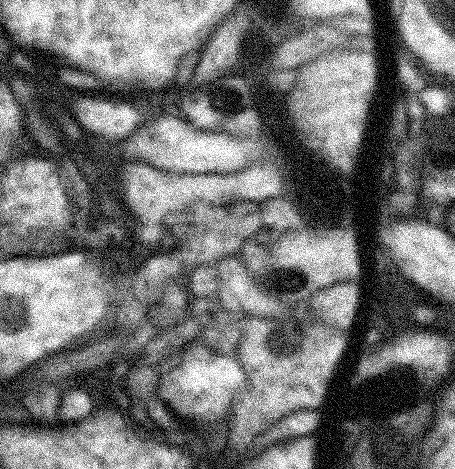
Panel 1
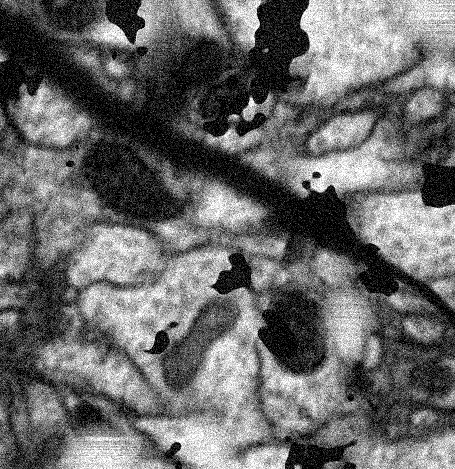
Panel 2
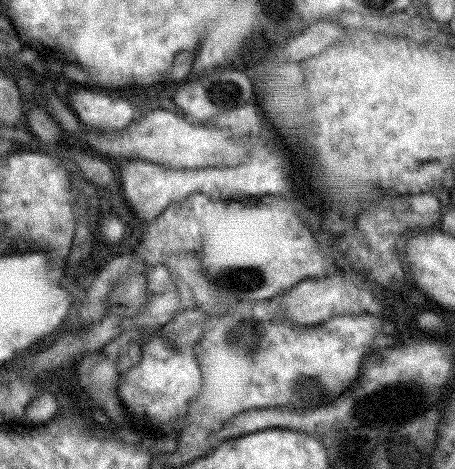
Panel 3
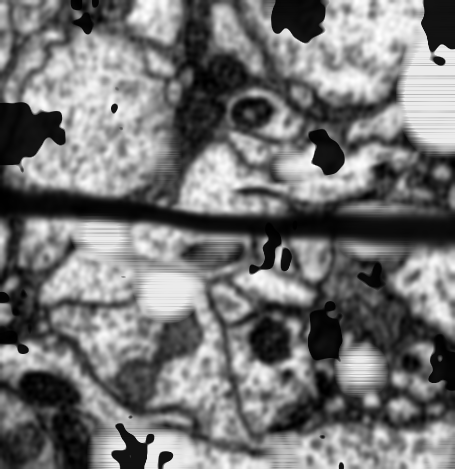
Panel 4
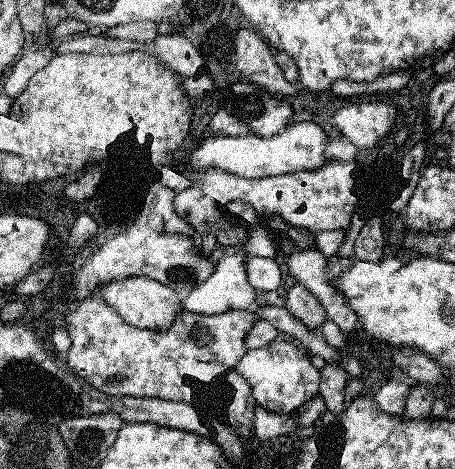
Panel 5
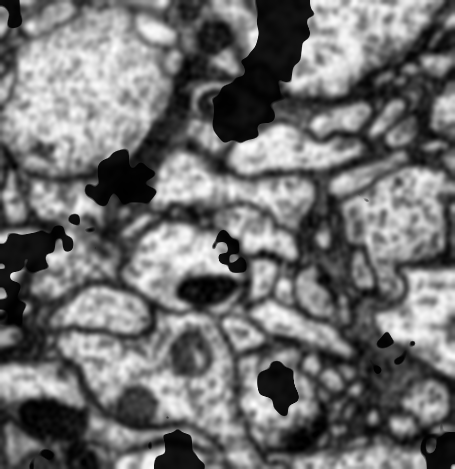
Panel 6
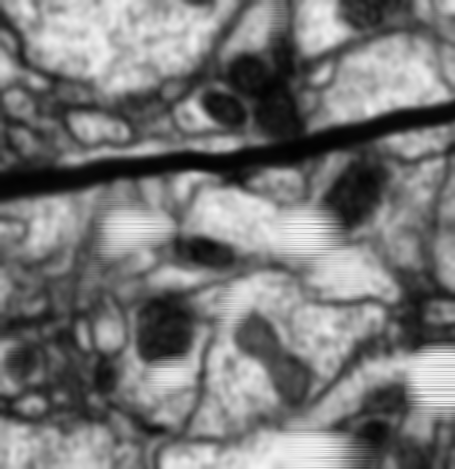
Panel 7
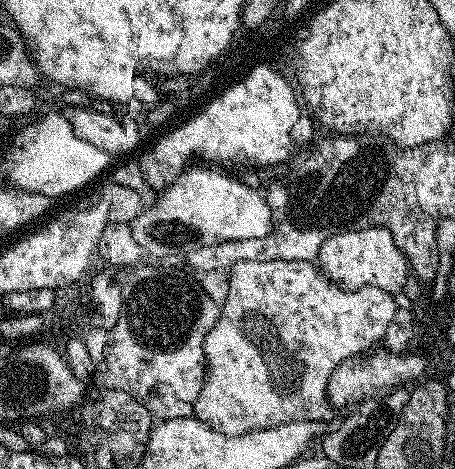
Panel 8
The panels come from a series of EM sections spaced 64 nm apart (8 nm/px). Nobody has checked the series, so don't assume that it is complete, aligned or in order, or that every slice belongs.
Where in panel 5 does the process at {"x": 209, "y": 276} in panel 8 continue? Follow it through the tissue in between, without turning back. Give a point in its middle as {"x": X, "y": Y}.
{"x": 264, "y": 333}

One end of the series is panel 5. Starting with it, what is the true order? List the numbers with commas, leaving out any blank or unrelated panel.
5, 1, 3, 6, 4, 7, 2, 8

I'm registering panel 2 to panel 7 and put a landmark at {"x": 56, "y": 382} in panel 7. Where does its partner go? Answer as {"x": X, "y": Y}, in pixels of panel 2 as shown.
{"x": 401, "y": 396}

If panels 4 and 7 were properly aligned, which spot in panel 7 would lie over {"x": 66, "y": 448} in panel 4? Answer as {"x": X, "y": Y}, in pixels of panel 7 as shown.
{"x": 367, "y": 454}

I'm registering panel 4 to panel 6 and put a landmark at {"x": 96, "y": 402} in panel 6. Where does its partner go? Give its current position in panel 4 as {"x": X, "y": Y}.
{"x": 91, "y": 373}

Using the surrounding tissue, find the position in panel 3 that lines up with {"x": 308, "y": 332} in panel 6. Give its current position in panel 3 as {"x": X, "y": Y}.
{"x": 132, "y": 319}

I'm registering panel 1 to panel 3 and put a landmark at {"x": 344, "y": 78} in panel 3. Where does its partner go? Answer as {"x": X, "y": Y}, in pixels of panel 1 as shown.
{"x": 354, "y": 84}

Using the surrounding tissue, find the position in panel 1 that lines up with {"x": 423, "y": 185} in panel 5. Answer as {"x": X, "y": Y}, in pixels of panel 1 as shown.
{"x": 52, "y": 183}

